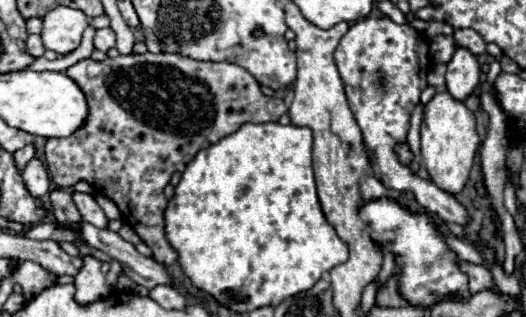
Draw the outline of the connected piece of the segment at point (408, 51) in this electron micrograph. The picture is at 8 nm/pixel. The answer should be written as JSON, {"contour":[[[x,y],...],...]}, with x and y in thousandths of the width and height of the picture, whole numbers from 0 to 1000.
{"contour":[[[738,50],[696,57],[665,82],[635,164],[635,189],[654,259],[665,347],[673,353],[688,435],[703,467],[703,498],[722,536],[726,580],[749,606],[787,606],[795,644],[844,700],[890,707],[890,662],[863,625],[863,612],[837,599],[814,568],[791,562],[783,536],[764,524],[749,486],[749,461],[772,442],[779,360],[810,278],[810,233],[817,221],[814,139],[802,132],[798,101],[776,76],[749,76]]]}

